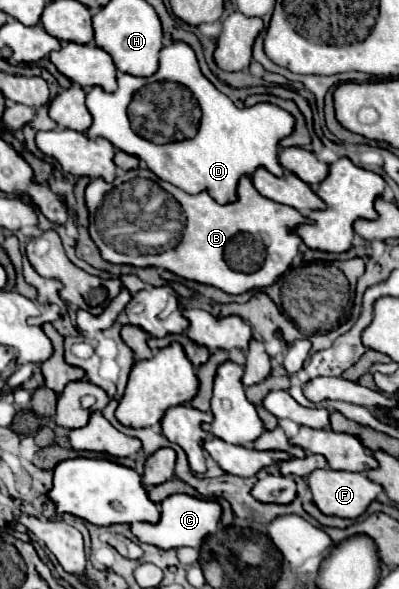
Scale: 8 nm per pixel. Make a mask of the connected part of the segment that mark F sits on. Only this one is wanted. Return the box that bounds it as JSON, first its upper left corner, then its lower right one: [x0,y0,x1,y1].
[309,469,383,519]

